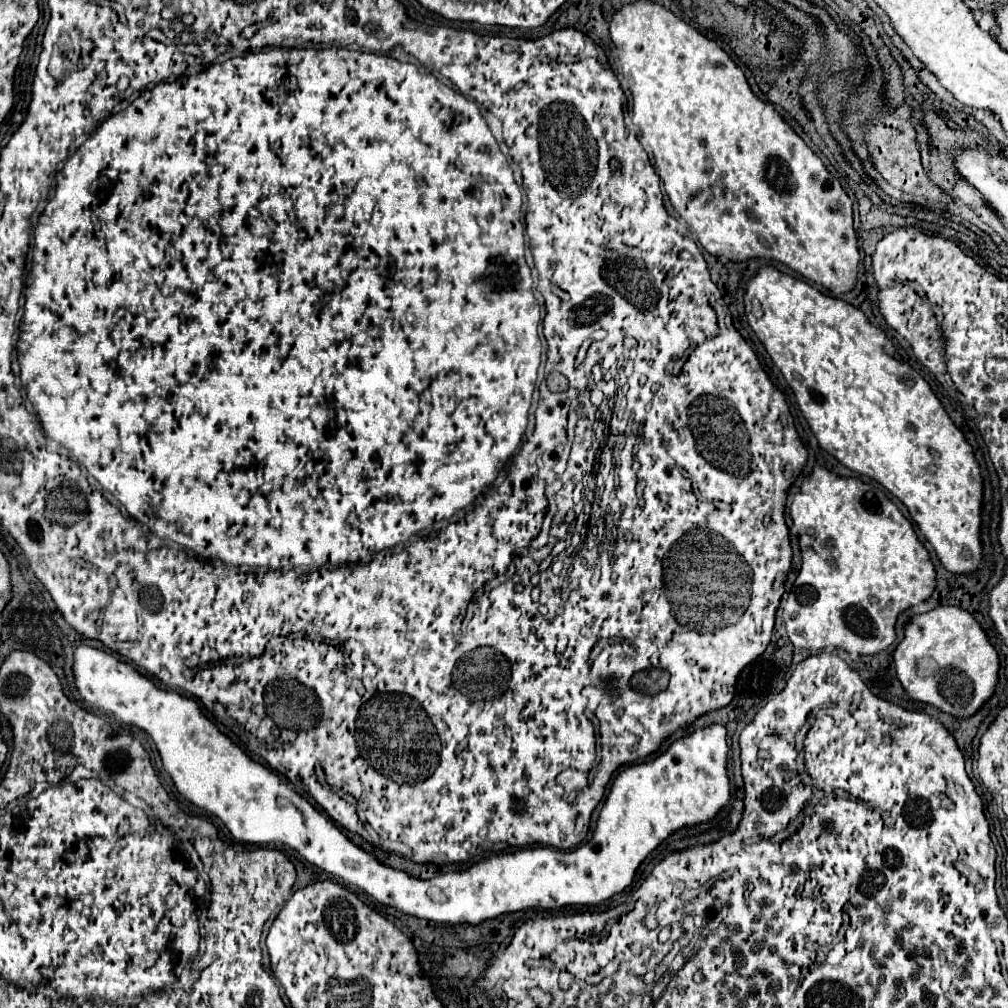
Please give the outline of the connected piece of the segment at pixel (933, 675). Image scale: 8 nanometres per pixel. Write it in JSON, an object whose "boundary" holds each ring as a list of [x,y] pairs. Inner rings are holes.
{"boundary":[[[937,607],[929,613],[915,615],[907,627],[905,627],[905,639],[897,645],[895,653],[895,667],[897,667],[897,679],[901,681],[907,695],[915,701],[929,703],[943,713],[949,713],[953,717],[973,717],[985,701],[991,699],[995,693],[995,687],[999,683],[999,657],[997,651],[991,647],[985,631],[979,627],[979,623],[961,607]]]}

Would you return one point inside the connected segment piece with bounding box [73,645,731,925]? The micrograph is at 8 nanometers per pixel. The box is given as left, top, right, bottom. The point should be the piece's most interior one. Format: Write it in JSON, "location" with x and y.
{"location":[687,785]}

